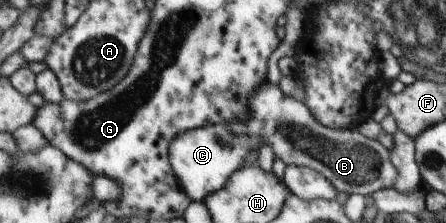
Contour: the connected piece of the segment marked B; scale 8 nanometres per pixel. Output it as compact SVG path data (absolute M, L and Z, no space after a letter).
M267 83L251 98L251 112L253 116L247 122L228 123L231 130L238 135L250 136L254 140L262 140L271 144L274 155L283 159L287 165L304 166L323 175L337 191L356 194L359 197L378 191L378 189L392 188L398 169L391 162L389 151L377 140L366 138L358 130L332 129L320 125L308 112L303 101L297 101L282 93L282 89Z

